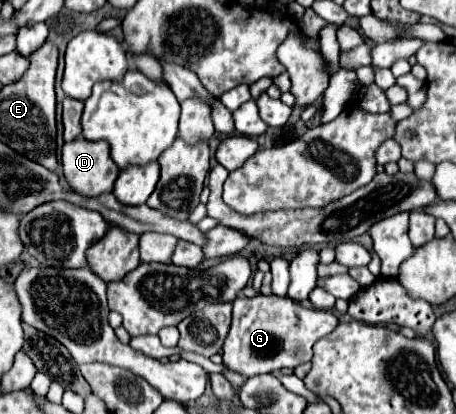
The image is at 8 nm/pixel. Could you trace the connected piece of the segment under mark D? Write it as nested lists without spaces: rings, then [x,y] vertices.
[[[77,137],[61,151],[61,165],[69,187],[85,197],[113,191],[119,167],[111,161],[107,141],[87,141]]]

